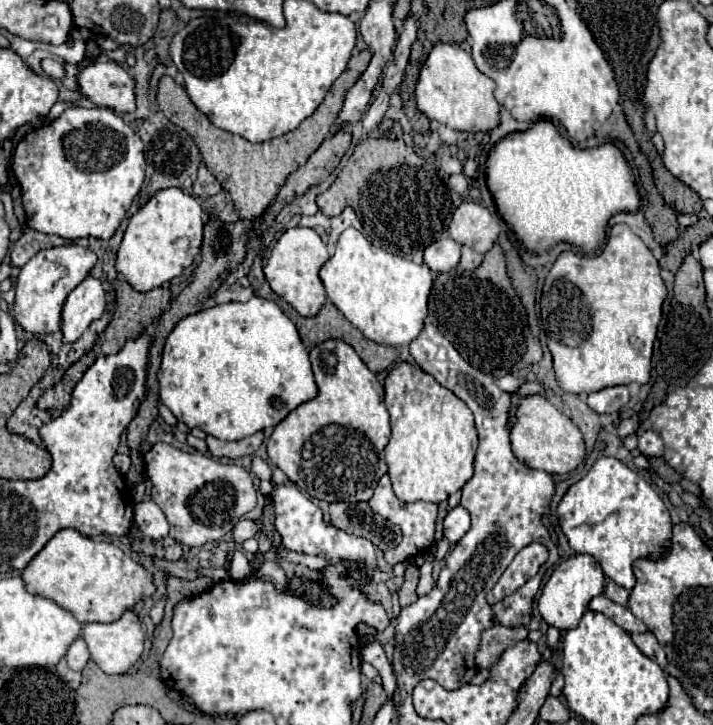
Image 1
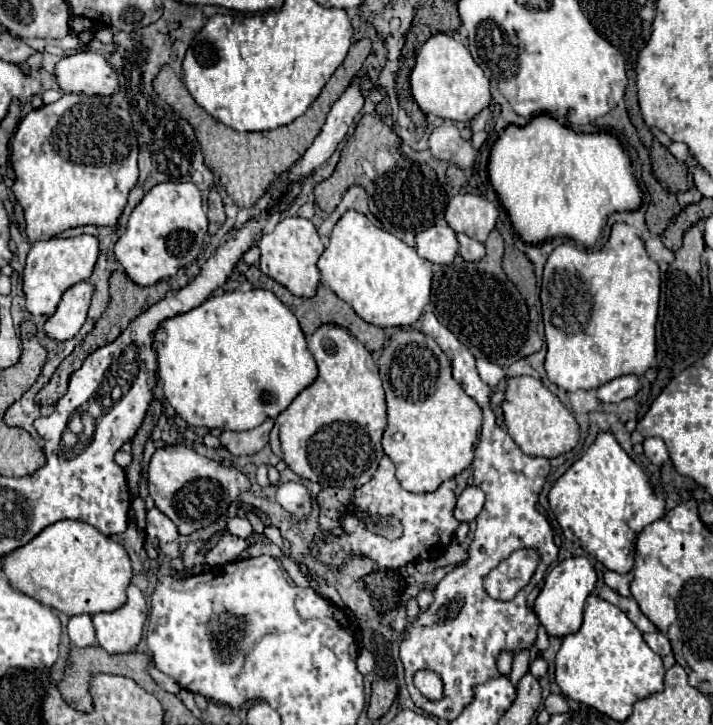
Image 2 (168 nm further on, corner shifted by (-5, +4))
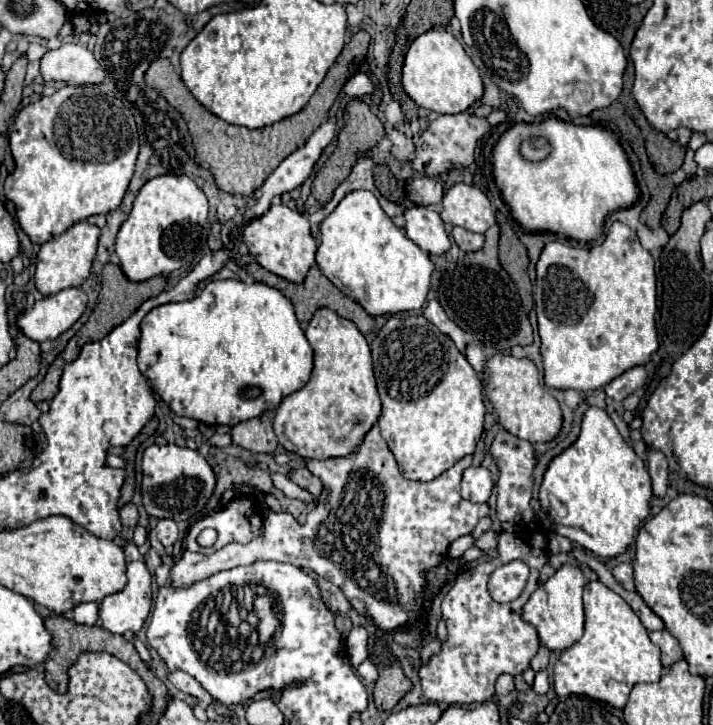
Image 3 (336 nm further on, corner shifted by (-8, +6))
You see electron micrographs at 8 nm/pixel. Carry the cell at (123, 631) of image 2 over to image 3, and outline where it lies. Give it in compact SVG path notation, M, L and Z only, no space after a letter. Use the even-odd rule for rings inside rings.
M133 560L127 564L127 584L121 592L109 594L101 600L99 604L99 618L101 618L101 626L107 628L113 634L125 634L125 632L139 632L145 618L149 616L151 610L151 598L153 598L153 590L151 590L151 572L147 568L147 564L143 560Z

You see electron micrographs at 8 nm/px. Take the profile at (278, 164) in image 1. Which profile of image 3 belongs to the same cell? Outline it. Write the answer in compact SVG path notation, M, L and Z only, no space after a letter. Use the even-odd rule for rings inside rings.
M359 30L357 34L353 34L349 44L343 46L343 50L341 50L337 62L333 64L333 68L327 72L327 76L319 84L317 92L307 102L307 106L301 112L285 118L283 122L275 122L271 126L257 128L257 130L247 130L247 128L227 124L225 120L221 120L221 118L213 116L209 110L205 110L193 98L193 94L185 88L181 76L173 70L173 66L167 58L159 58L147 68L145 82L151 88L155 88L177 112L181 112L181 116L187 122L187 128L193 136L193 146L195 146L195 152L197 152L197 164L201 164L201 168L205 168L205 170L209 166L209 172L215 176L215 184L223 192L229 192L229 194L253 196L253 192L271 174L271 168L265 168L265 164L279 164L287 154L291 154L299 146L303 146L307 142L307 138L321 126L323 116L327 114L327 110L331 108L331 104L339 96L341 88L345 86L349 76L353 76L357 72L357 64L363 62L365 54L367 54L367 46L369 46L369 34L365 30Z

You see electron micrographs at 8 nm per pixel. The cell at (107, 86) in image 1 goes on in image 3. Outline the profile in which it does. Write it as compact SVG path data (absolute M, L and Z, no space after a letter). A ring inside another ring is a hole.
M63 44L43 54L41 76L45 82L99 84L105 78L105 70L89 48L81 44Z

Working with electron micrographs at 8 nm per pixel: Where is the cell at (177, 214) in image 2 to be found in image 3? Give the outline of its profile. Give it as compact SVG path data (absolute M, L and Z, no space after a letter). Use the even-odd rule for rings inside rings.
M155 176L153 180L141 186L127 220L121 224L117 232L115 254L119 256L119 266L123 274L133 282L143 282L147 278L169 274L173 270L189 266L191 262L203 256L207 248L209 228L211 226L207 220L207 198L189 176Z

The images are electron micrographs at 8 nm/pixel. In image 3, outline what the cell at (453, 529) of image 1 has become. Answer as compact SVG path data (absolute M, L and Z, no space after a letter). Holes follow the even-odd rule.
M469 466L463 472L461 496L469 502L487 502L493 492L493 476L483 466Z

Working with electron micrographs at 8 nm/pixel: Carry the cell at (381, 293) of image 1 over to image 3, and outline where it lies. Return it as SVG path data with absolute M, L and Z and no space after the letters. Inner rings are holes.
M369 190L349 192L337 204L337 208L321 222L319 232L321 238L317 248L317 266L343 294L361 304L371 316L419 310L425 304L429 280L435 266L429 256L417 244L413 244L401 228L391 222L391 218L381 210L377 198Z

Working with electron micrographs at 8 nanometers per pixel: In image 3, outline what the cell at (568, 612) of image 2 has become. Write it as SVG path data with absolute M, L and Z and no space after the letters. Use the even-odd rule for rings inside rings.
M563 564L545 584L541 584L527 604L523 606L523 620L529 622L537 634L539 634L539 644L545 646L549 652L559 650L563 652L565 648L571 648L581 636L583 636L583 586L587 584L583 572L573 566L573 564Z

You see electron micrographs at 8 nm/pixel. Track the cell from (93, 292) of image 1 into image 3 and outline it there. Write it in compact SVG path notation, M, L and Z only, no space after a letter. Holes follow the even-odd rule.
M65 288L37 300L31 308L21 312L17 316L17 326L35 342L55 340L79 320L85 306L87 294L81 288Z

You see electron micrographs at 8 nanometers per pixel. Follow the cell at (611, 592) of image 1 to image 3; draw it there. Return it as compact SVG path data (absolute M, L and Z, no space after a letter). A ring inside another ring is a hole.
M621 562L613 568L613 576L615 580L625 588L625 590L635 590L635 584L633 584L633 566L629 562Z

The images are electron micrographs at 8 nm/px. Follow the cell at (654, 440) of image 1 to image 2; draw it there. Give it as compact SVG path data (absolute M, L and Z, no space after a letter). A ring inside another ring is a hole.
M646 438L643 441L643 454L646 454L646 458L656 464L656 466L662 466L666 460L669 460L669 453L666 450L666 444L662 442L662 438Z

